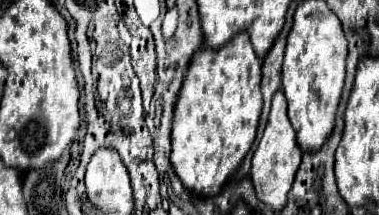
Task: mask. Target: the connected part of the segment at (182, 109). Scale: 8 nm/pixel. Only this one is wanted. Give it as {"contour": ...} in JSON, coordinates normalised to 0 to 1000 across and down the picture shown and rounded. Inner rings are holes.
{"contour":[[[625,153],[573,237],[530,219],[499,293],[493,358],[472,423],[467,488],[456,507],[451,758],[478,851],[493,879],[504,879],[515,907],[530,907],[530,916],[573,907],[588,851],[599,842],[599,823],[636,767],[641,730],[657,712],[673,656],[678,572],[694,498],[694,460],[683,433],[683,386],[689,386],[683,302],[689,302],[689,265],[673,247],[652,153]]]}

